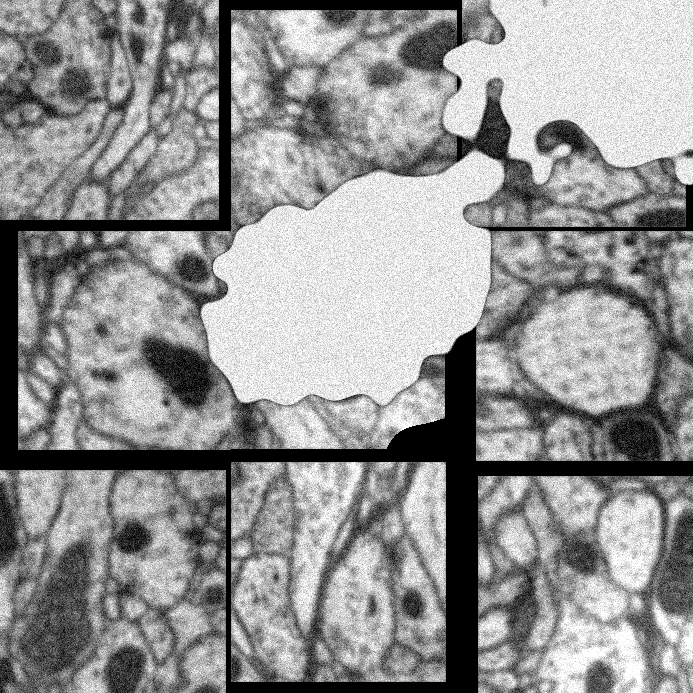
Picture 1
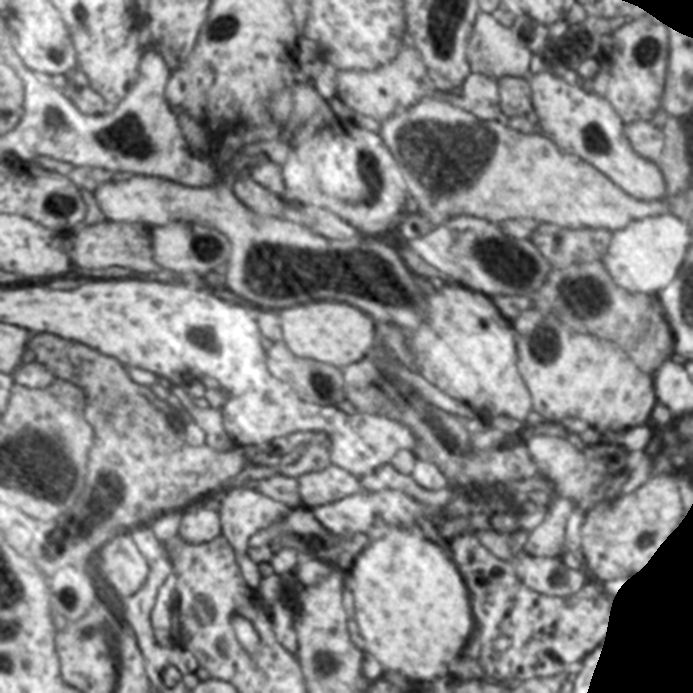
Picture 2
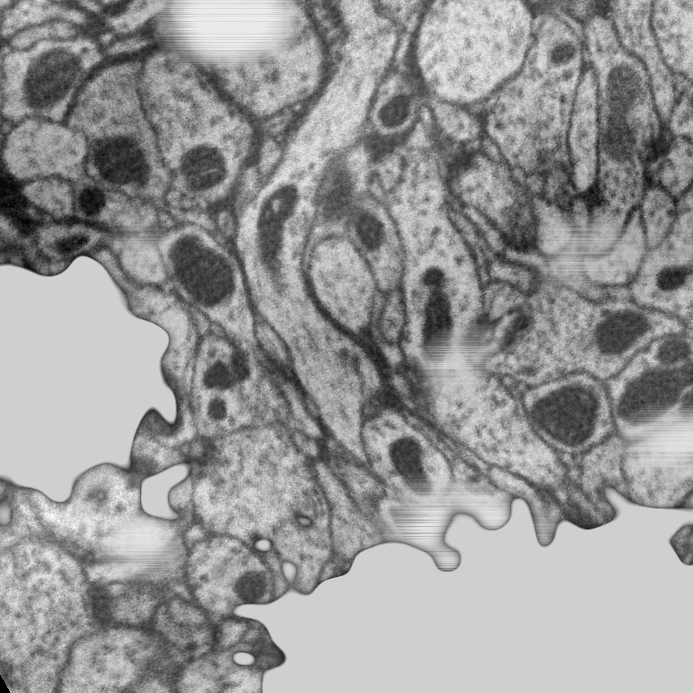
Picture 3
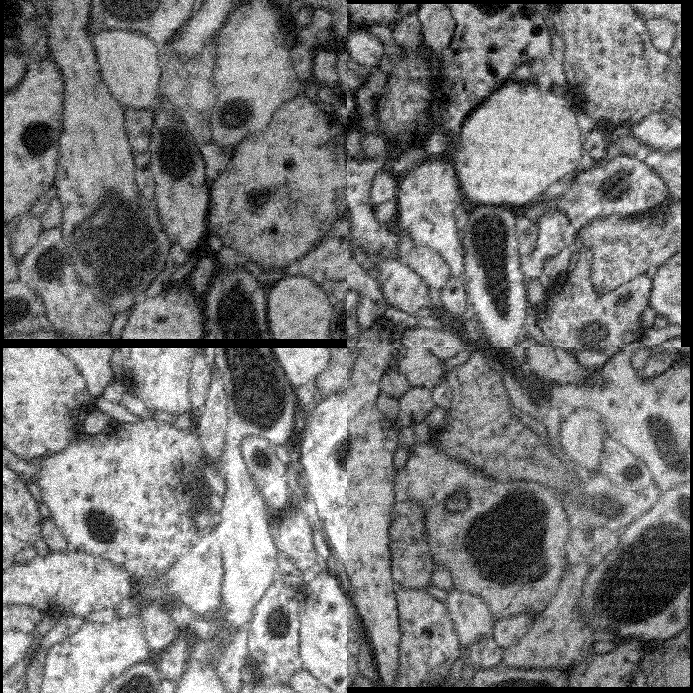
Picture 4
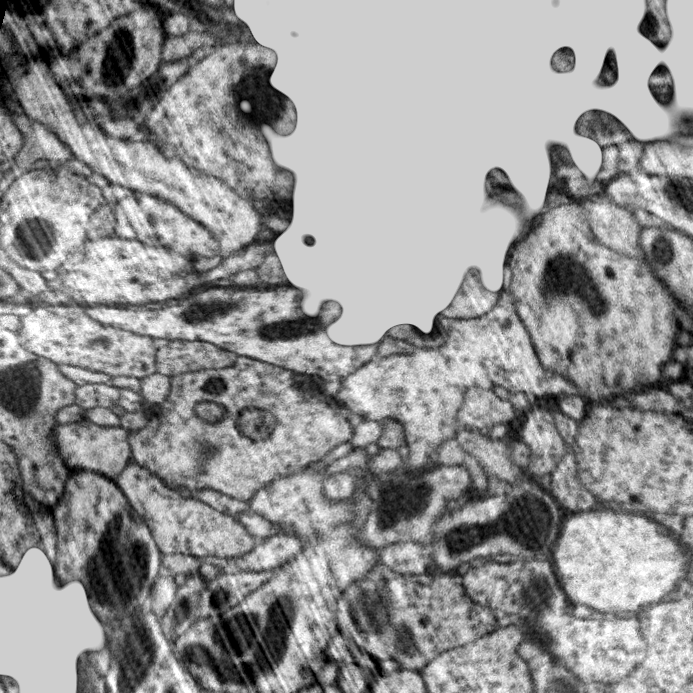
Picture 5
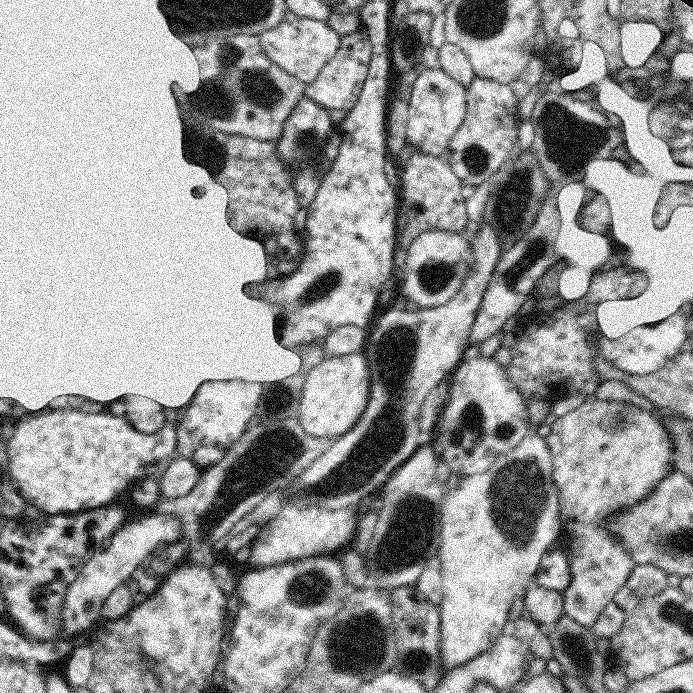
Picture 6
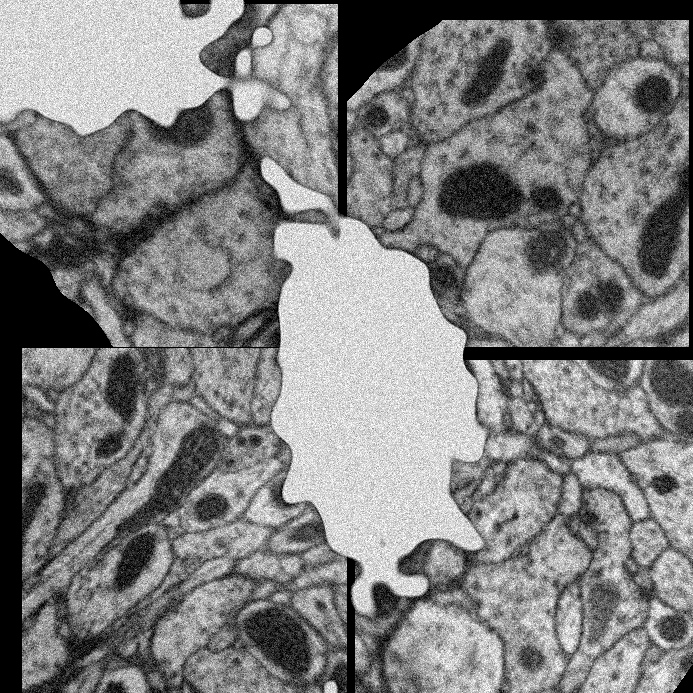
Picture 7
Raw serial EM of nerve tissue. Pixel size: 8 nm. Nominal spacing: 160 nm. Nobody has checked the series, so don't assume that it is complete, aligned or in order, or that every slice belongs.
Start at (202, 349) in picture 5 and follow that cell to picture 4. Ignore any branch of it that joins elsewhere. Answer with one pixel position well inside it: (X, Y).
(412, 565)

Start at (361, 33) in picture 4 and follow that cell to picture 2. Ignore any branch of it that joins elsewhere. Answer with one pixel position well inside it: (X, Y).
(546, 541)

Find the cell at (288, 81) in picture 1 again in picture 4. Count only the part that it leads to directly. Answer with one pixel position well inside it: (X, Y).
(95, 362)

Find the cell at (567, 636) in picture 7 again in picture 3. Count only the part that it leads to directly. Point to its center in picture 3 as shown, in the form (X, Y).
(584, 130)

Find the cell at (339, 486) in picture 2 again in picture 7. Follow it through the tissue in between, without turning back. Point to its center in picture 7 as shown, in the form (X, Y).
(527, 501)

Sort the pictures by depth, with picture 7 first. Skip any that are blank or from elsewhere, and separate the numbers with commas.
7, 3, 6, 2, 4, 1, 5

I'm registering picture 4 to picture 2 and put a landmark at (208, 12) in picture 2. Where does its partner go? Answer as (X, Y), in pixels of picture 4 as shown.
(79, 541)

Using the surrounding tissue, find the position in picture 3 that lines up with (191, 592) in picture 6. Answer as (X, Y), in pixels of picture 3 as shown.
(272, 73)

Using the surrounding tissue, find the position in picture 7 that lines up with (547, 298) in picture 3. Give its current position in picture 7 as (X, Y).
(555, 441)

